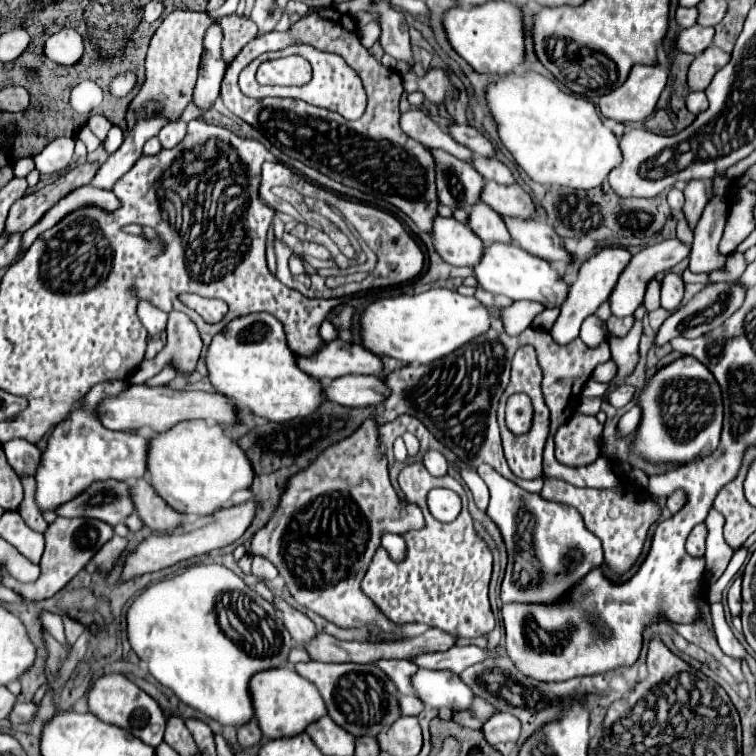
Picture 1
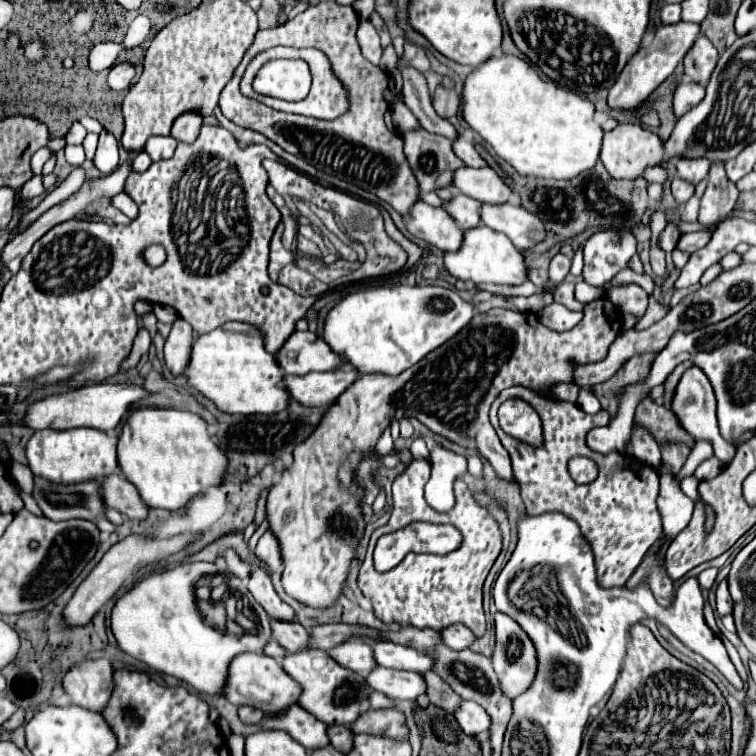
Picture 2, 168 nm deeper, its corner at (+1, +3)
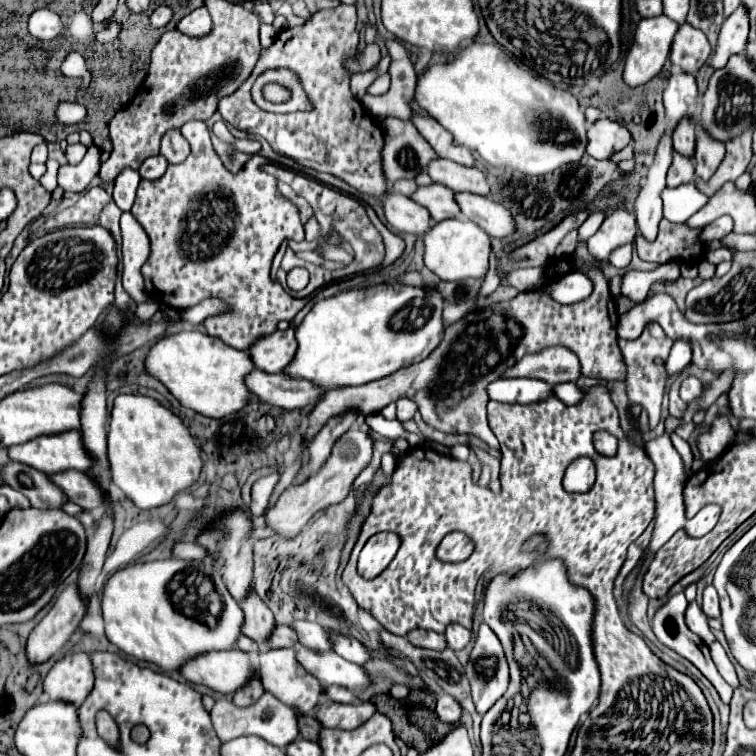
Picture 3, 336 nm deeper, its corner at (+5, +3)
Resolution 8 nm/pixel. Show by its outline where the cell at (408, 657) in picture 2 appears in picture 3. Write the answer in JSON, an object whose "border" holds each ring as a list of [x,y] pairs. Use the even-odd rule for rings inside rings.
{"border":[[[332,634],[332,640],[334,640],[334,650],[338,656],[346,658],[348,662],[354,662],[354,664],[366,664],[368,660],[372,660],[372,648],[368,648],[366,644],[362,644],[360,640],[356,638],[350,638],[350,636],[336,636]]]}

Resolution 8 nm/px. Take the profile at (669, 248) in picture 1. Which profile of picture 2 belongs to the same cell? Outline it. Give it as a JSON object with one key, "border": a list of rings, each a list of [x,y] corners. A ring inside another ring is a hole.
{"border":[[[700,230],[700,232],[690,232],[690,234],[682,234],[678,240],[678,248],[686,250],[688,254],[704,248],[712,238],[712,230]]]}

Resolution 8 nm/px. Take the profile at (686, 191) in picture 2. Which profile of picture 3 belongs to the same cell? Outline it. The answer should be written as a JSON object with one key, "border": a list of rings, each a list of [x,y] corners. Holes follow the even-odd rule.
{"border":[[[674,154],[674,162],[672,162],[672,166],[668,170],[668,178],[666,178],[668,188],[676,188],[680,184],[686,184],[692,178],[694,178],[694,164],[692,164],[692,160],[688,160],[688,158],[680,156],[680,154]]]}

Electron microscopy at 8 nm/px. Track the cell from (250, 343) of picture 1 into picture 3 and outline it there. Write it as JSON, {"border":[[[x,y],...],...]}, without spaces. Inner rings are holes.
{"border":[[[198,330],[160,338],[146,358],[146,370],[156,376],[182,406],[210,418],[228,416],[244,408],[244,404],[250,404],[252,392],[246,390],[244,376],[254,368],[248,352],[236,350],[220,338]]]}

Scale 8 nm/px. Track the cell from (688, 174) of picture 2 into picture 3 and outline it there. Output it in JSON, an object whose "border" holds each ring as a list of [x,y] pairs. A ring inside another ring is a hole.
{"border":[[[684,118],[678,128],[672,134],[674,138],[674,150],[680,152],[682,156],[692,158],[692,152],[696,150],[696,130],[694,126],[688,122],[688,118]]]}

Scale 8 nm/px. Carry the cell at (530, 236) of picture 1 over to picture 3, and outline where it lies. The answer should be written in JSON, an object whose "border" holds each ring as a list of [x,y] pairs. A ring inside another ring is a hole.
{"border":[[[468,192],[456,194],[456,202],[462,210],[462,218],[476,222],[492,238],[506,238],[516,232],[516,220],[512,218],[512,212],[504,208],[504,204],[496,204],[486,196]]]}

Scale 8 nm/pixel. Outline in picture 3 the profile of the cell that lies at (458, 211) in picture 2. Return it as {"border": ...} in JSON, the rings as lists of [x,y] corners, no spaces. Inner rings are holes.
{"border":[[[440,184],[420,186],[416,190],[416,194],[412,196],[412,200],[422,204],[424,208],[428,208],[434,222],[456,218],[460,214],[460,206],[454,200],[454,192],[450,188],[440,186]]]}

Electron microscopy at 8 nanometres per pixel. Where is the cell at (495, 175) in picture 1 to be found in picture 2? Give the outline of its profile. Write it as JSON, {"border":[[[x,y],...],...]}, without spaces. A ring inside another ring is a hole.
{"border":[[[458,136],[458,138],[452,142],[452,150],[454,150],[454,154],[456,154],[466,166],[470,166],[470,168],[484,168],[484,166],[488,166],[488,164],[480,158],[480,154],[476,152],[474,144],[472,144],[470,140],[466,140],[464,136]]]}

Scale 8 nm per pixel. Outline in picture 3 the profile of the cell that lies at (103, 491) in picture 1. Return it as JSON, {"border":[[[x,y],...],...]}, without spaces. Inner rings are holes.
{"border":[[[10,462],[4,468],[4,484],[20,490],[30,500],[30,506],[38,510],[62,508],[66,502],[64,492],[56,492],[56,488],[48,484],[48,476],[44,472],[20,462]]]}

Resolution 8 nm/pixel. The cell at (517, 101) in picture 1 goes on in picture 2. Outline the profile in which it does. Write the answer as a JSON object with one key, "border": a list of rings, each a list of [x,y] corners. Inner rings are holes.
{"border":[[[512,54],[488,58],[464,78],[464,122],[518,174],[570,180],[572,176],[594,168],[600,158],[602,128],[592,116],[594,106],[590,100],[552,80],[542,80],[526,60]]]}

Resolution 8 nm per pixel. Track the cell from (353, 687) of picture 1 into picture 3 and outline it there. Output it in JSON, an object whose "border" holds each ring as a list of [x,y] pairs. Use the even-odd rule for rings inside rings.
{"border":[[[274,648],[260,652],[260,680],[264,690],[272,692],[280,702],[288,704],[300,714],[312,714],[314,708],[324,700],[324,686],[320,680],[314,680],[310,672],[304,672],[304,668],[300,668],[300,662],[296,660],[296,652],[292,652],[292,648]]]}

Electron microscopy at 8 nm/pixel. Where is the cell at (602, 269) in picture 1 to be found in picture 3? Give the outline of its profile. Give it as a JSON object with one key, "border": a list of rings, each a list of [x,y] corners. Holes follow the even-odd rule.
{"border":[[[616,210],[602,222],[600,230],[586,242],[588,252],[594,258],[596,264],[610,264],[610,254],[624,246],[634,242],[638,234],[636,216],[626,210]]]}

